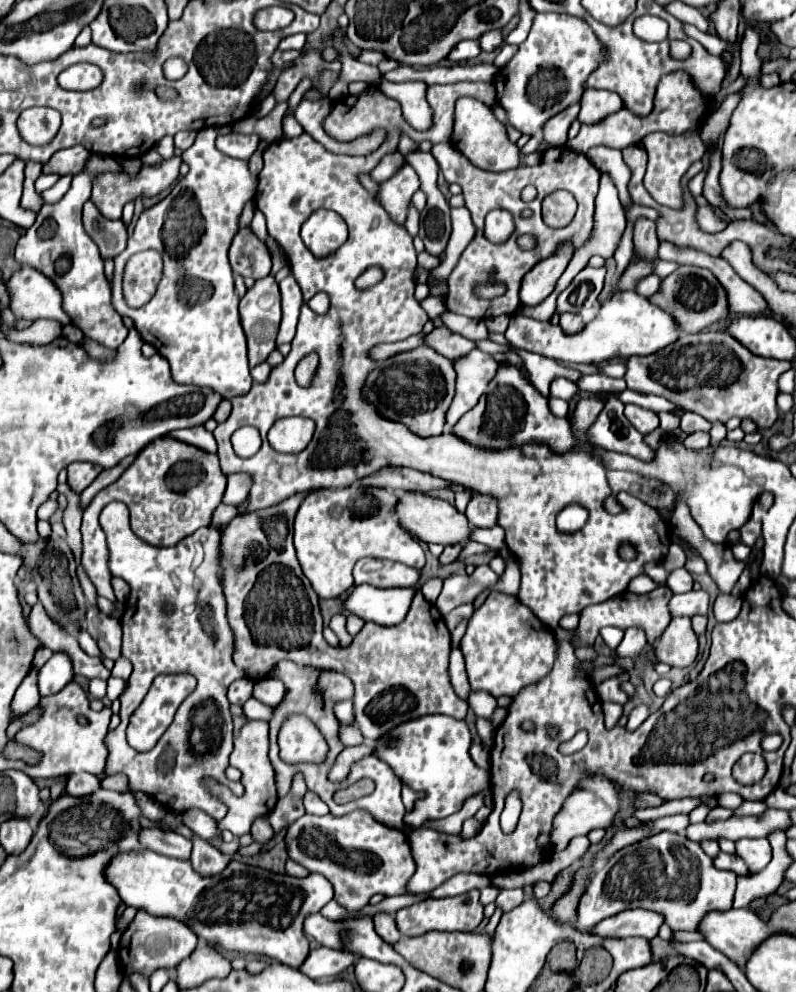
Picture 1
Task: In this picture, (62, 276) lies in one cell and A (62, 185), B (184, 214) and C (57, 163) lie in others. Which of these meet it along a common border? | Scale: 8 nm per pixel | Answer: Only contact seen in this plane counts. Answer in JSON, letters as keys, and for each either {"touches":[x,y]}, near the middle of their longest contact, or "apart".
{"A":{"touches":[62,195]},"B":{"touches":[112,303]},"C":{"touches":[83,166]}}

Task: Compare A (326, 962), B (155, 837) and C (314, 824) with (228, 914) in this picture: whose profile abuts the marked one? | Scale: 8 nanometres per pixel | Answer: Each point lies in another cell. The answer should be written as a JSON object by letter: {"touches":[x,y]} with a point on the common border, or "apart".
{"A":{"touches":[305,958]},"B":{"touches":[167,856]},"C":{"touches":[327,879]}}

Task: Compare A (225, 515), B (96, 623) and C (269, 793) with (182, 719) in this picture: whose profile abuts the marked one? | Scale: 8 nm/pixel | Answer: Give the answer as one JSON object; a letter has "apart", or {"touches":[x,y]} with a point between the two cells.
{"A":{"touches":[215,527]},"B":{"touches":[121,636]},"C":{"touches":[241,794]}}

